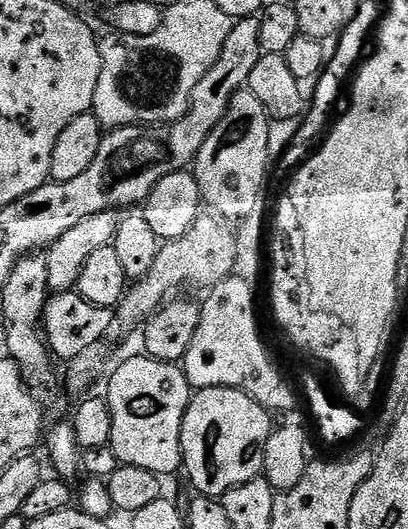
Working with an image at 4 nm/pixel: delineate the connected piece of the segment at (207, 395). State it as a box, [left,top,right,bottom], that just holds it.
[181,388,273,499]

